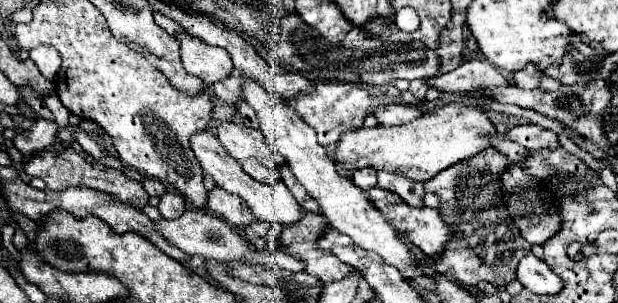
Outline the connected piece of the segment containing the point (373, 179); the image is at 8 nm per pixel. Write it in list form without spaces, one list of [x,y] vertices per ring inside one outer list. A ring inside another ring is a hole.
[[[371,167],[355,169],[353,175],[351,175],[351,179],[353,179],[353,183],[355,183],[357,187],[361,187],[363,191],[377,187],[377,175],[375,175],[375,171],[373,171]]]

